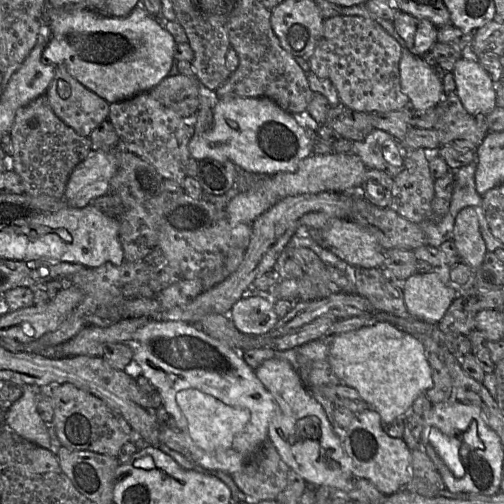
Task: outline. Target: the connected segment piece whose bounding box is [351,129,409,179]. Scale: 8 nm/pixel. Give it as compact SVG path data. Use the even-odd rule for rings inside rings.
M374 129L364 140L353 142L351 153L360 157L367 169L383 171L394 179L404 169L408 150L399 139Z

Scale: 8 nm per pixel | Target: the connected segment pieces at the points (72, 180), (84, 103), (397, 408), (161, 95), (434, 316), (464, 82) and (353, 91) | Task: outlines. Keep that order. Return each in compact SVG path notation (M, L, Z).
M120 148L93 151L72 171L64 192L64 202L83 208L109 191L110 181L118 168Z
M64 65L55 67L46 95L55 115L81 136L89 138L100 123L108 120L110 103L83 86Z
M387 321L331 336L329 364L342 384L357 390L369 408L379 413L382 423L408 416L415 399L433 386L424 344Z
M167 76L149 94L184 119L193 118L200 104L202 86L196 76Z
M434 270L428 273L414 273L403 282L403 297L407 311L411 316L430 323L438 324L453 300L458 296L458 289L452 285L444 273Z
M463 56L452 71L456 93L463 106L472 115L488 115L497 106L495 83L478 60Z
M338 15L324 20L322 34L307 60L311 72L331 81L342 104L359 112L384 113L410 107L410 100L400 84L401 56L398 42L376 22L358 16Z

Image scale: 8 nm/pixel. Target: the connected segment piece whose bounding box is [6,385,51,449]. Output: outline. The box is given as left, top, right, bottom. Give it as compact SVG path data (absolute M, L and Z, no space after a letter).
M24 385L22 396L6 411L6 424L24 439L50 449L48 424L43 421L37 409L40 390L34 385Z

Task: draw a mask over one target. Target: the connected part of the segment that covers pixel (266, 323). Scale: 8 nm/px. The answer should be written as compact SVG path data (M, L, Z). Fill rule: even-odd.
M252 292L233 304L229 317L235 327L247 335L265 334L273 329L279 320L272 299Z

